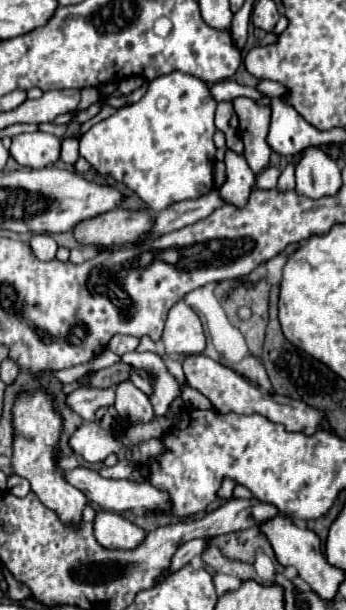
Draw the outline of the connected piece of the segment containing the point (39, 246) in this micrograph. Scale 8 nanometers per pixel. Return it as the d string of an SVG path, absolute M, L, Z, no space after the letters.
M32 235L30 249L40 261L50 261L50 259L54 259L58 245L50 235Z

